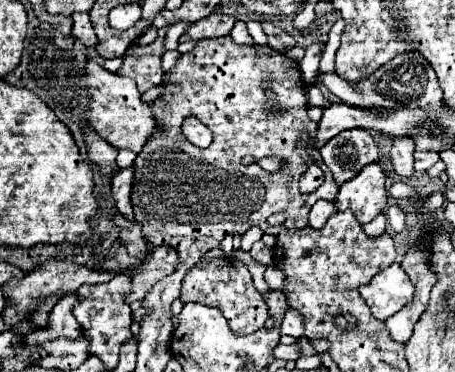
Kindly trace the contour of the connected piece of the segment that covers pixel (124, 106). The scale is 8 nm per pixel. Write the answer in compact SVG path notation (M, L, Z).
M89 60L87 68L87 90L89 90L89 122L95 132L105 138L115 148L127 148L131 152L141 152L145 142L155 134L161 134L161 126L157 124L155 116L151 114L151 104L141 100L141 94L131 78L113 74L101 68L97 62Z

